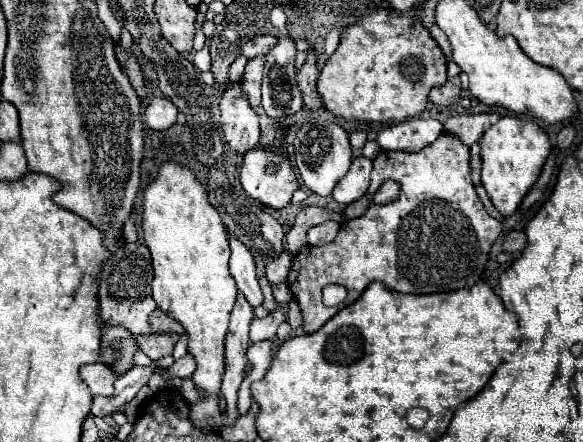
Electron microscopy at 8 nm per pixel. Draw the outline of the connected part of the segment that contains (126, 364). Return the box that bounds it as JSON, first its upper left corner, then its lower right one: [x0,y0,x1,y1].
[100,323,140,375]

